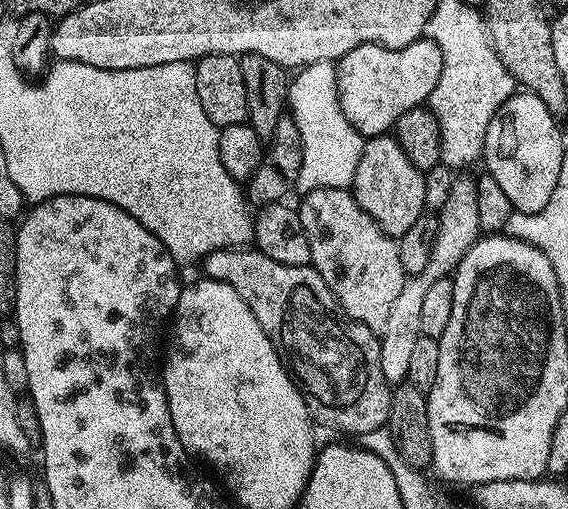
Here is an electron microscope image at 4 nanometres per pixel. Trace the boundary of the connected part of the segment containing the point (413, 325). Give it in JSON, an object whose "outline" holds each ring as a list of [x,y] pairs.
{"outline":[[[462,174],[453,181],[448,198],[443,202],[441,211],[437,213],[438,233],[436,242],[432,246],[432,254],[428,258],[428,266],[420,270],[420,274],[409,277],[400,290],[400,298],[392,306],[388,314],[388,322],[382,327],[380,339],[380,370],[384,370],[384,378],[387,384],[397,386],[406,380],[408,374],[408,362],[413,353],[416,338],[423,334],[420,330],[420,309],[422,308],[425,292],[432,287],[432,282],[440,278],[450,276],[457,269],[459,262],[469,248],[480,239],[478,223],[480,217],[476,215],[476,186],[475,177]]]}

